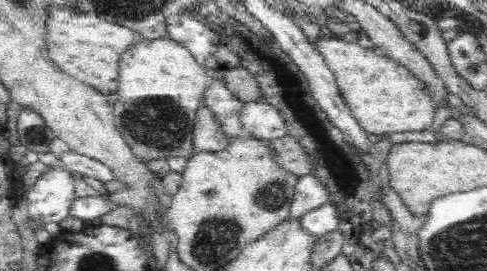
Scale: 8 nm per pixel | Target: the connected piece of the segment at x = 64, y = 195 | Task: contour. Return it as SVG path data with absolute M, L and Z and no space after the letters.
M57 164L29 188L24 198L26 212L30 219L42 225L60 223L69 215L69 202L74 197L71 172Z

